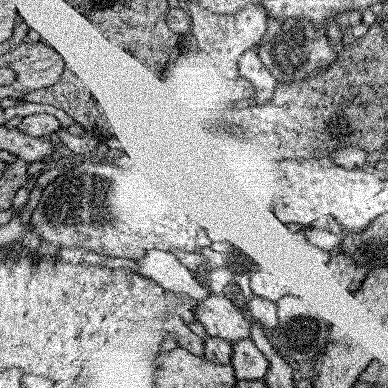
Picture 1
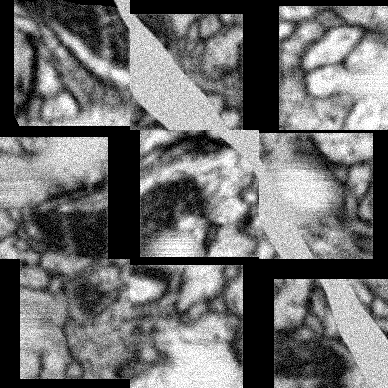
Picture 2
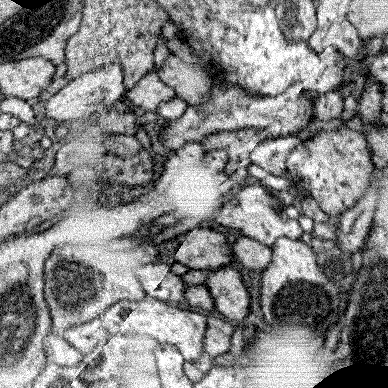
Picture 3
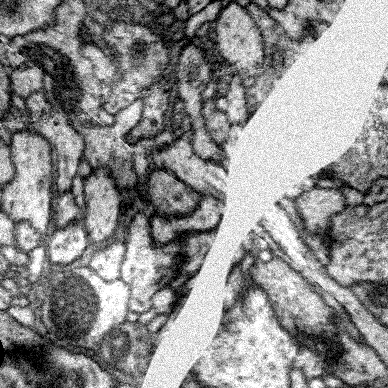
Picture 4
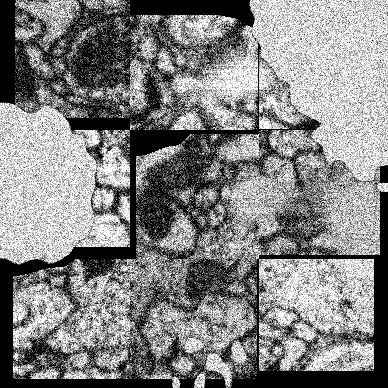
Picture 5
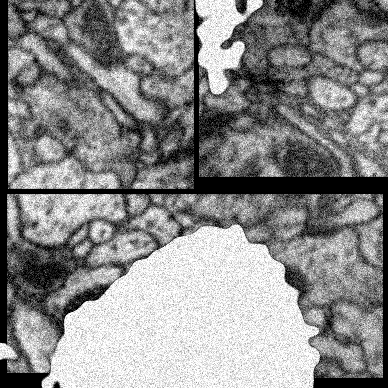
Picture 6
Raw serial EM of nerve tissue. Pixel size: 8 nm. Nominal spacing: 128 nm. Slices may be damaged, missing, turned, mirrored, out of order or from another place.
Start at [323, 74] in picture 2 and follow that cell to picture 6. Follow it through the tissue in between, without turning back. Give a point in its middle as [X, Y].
[127, 246]

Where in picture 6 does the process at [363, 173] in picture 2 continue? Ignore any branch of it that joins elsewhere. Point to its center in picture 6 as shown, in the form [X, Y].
[45, 150]

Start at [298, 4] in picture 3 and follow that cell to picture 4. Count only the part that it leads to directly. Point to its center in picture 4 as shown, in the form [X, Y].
[387, 302]

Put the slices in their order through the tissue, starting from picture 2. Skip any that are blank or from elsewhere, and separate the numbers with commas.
2, 5, 1, 6, 4, 3

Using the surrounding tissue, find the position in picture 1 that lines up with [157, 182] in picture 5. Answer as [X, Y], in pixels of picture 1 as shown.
[293, 30]

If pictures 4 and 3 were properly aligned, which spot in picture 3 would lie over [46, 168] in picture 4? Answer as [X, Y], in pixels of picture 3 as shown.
[171, 318]

